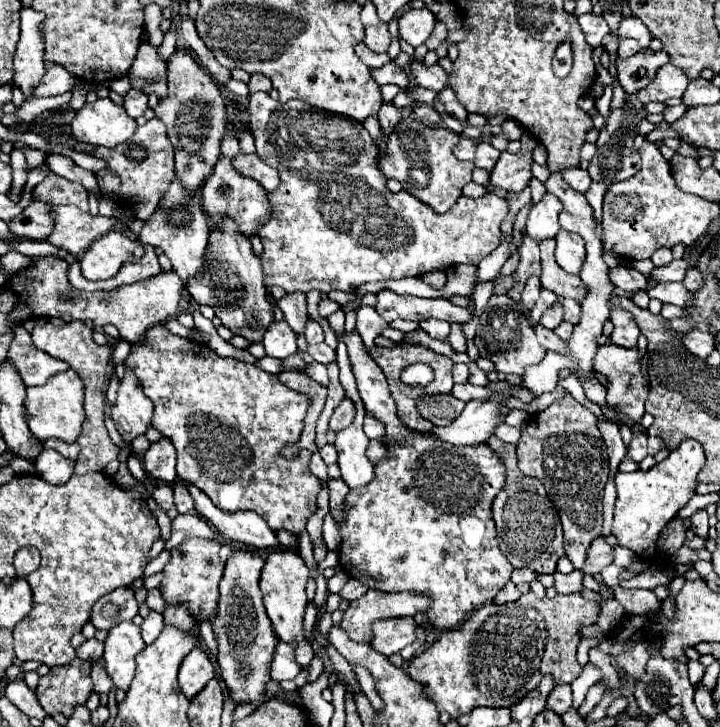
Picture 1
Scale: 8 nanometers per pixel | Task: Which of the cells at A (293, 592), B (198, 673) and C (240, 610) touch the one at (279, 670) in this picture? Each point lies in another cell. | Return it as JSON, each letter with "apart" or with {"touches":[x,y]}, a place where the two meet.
{"A":{"touches":[293,652]},"B":"apart","C":{"touches":[272,659]}}

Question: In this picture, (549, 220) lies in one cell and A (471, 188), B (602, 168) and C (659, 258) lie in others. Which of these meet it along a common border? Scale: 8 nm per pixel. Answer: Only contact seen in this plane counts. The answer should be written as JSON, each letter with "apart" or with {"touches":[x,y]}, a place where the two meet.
{"A":"apart","B":"apart","C":"apart"}

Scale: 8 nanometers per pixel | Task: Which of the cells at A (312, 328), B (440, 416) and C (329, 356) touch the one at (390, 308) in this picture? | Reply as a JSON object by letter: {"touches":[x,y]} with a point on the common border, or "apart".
{"A":"apart","B":"apart","C":"apart"}

